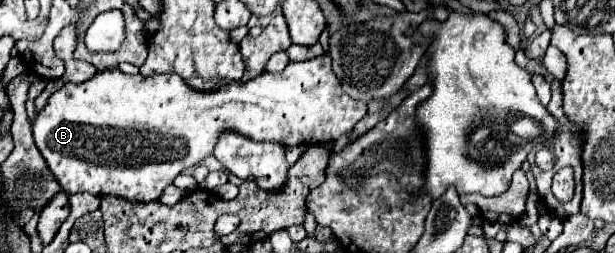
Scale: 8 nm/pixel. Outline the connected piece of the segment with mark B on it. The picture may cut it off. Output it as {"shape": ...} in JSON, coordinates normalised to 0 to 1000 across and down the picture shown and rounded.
{"shape":[[[524,213],[517,229],[507,229],[507,237],[494,237],[494,245],[472,245],[459,285],[452,292],[423,292],[403,324],[371,324],[351,356],[312,356],[312,340],[306,340],[289,292],[254,292],[254,300],[208,300],[202,292],[198,277],[192,269],[182,269],[182,277],[166,277],[166,285],[156,285],[156,300],[150,300],[146,316],[133,324],[133,332],[104,332],[94,364],[88,364],[78,395],[78,411],[72,419],[72,435],[62,443],[59,474],[52,482],[52,530],[55,530],[55,561],[62,577],[62,593],[68,601],[81,680],[91,696],[94,727],[104,735],[104,751],[111,767],[127,767],[127,759],[146,759],[146,767],[156,767],[156,775],[172,775],[172,767],[182,767],[182,775],[195,775],[195,783],[205,783],[205,791],[215,791],[215,798],[247,798],[247,791],[257,791],[263,751],[280,727],[280,711],[302,664],[312,664],[319,648],[325,648],[335,617],[345,617],[345,593],[351,577],[351,545],[358,545],[361,522],[384,522],[384,530],[400,530],[400,545],[410,545],[416,561],[455,561],[455,577],[465,577],[465,585],[475,585],[475,577],[501,577],[501,569],[533,569],[533,561],[546,561],[553,538],[566,530],[576,490],[592,466],[595,451],[595,411],[592,403],[579,403],[572,395],[566,372],[559,372],[559,356],[553,348],[553,324],[546,316],[540,269],[537,269],[537,221],[533,213]]]}

